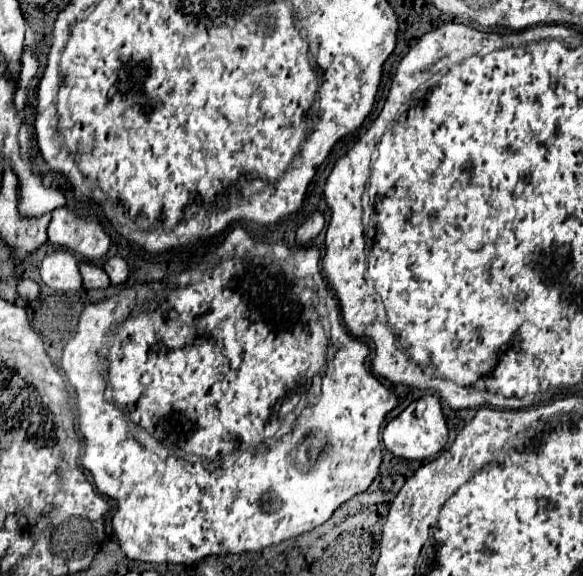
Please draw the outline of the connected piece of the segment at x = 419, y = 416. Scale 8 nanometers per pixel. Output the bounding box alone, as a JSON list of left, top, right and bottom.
[383,394,447,459]

